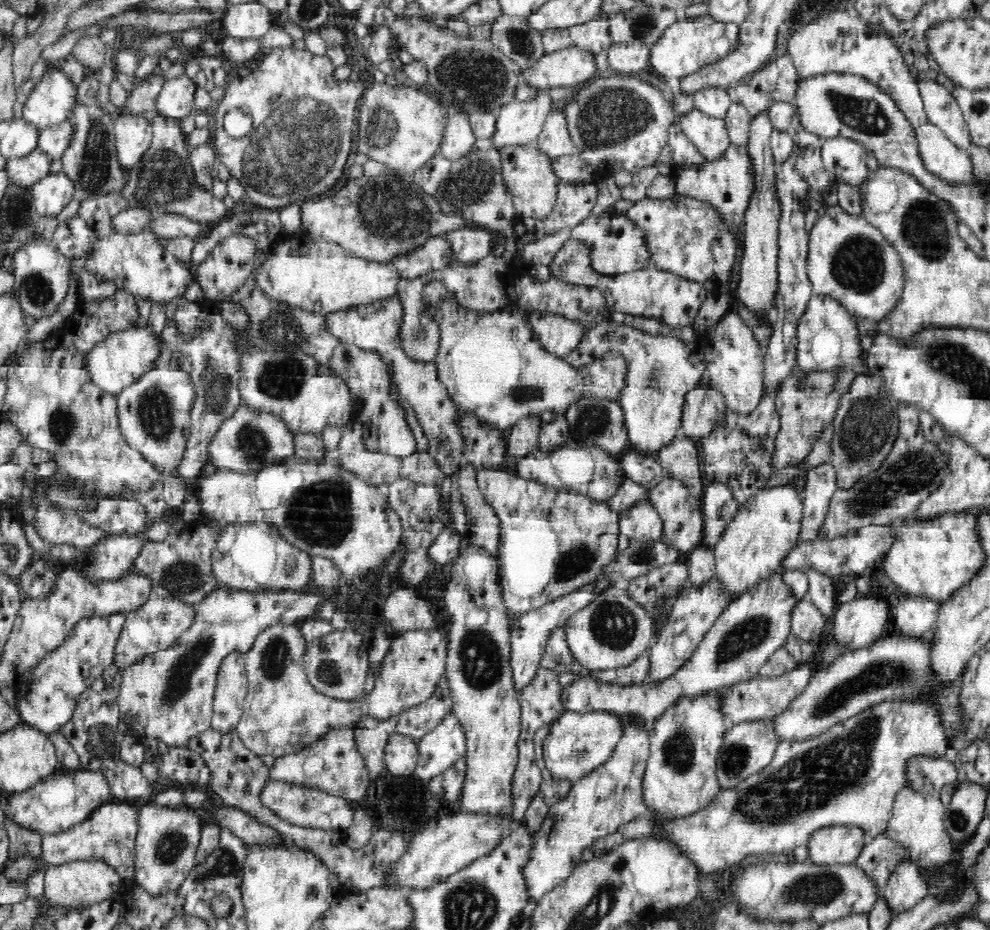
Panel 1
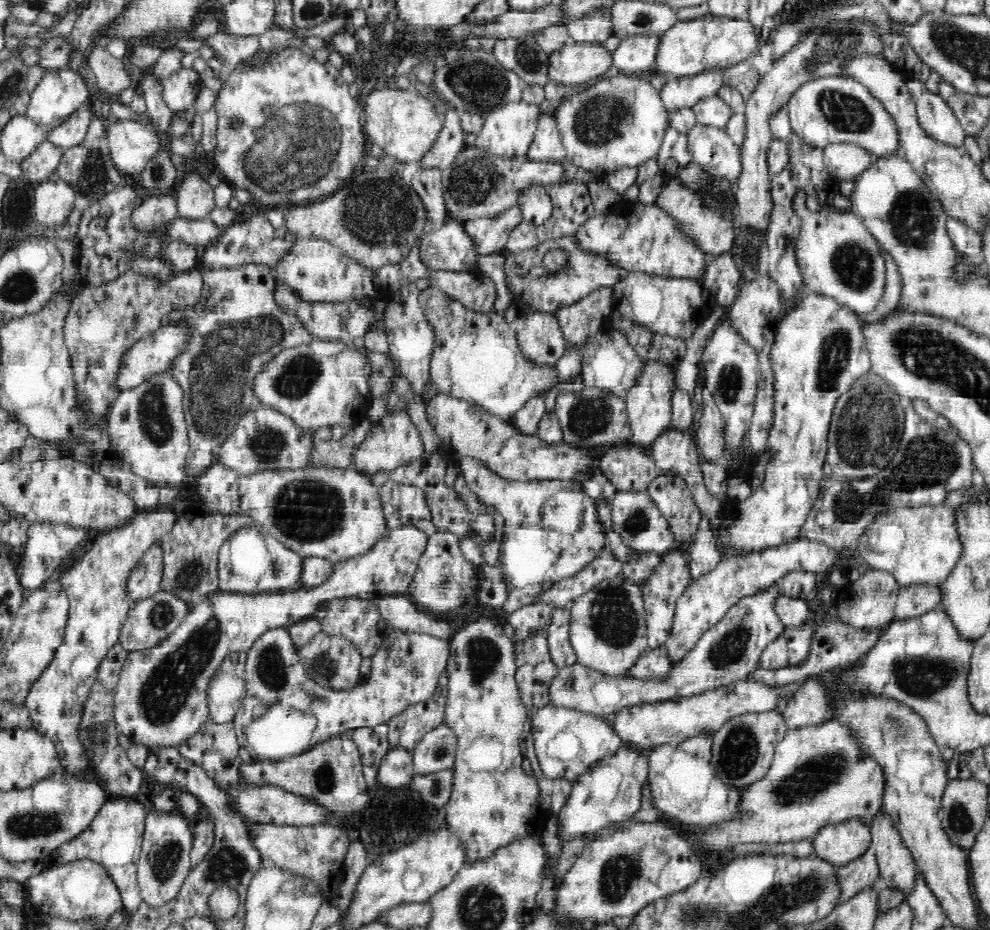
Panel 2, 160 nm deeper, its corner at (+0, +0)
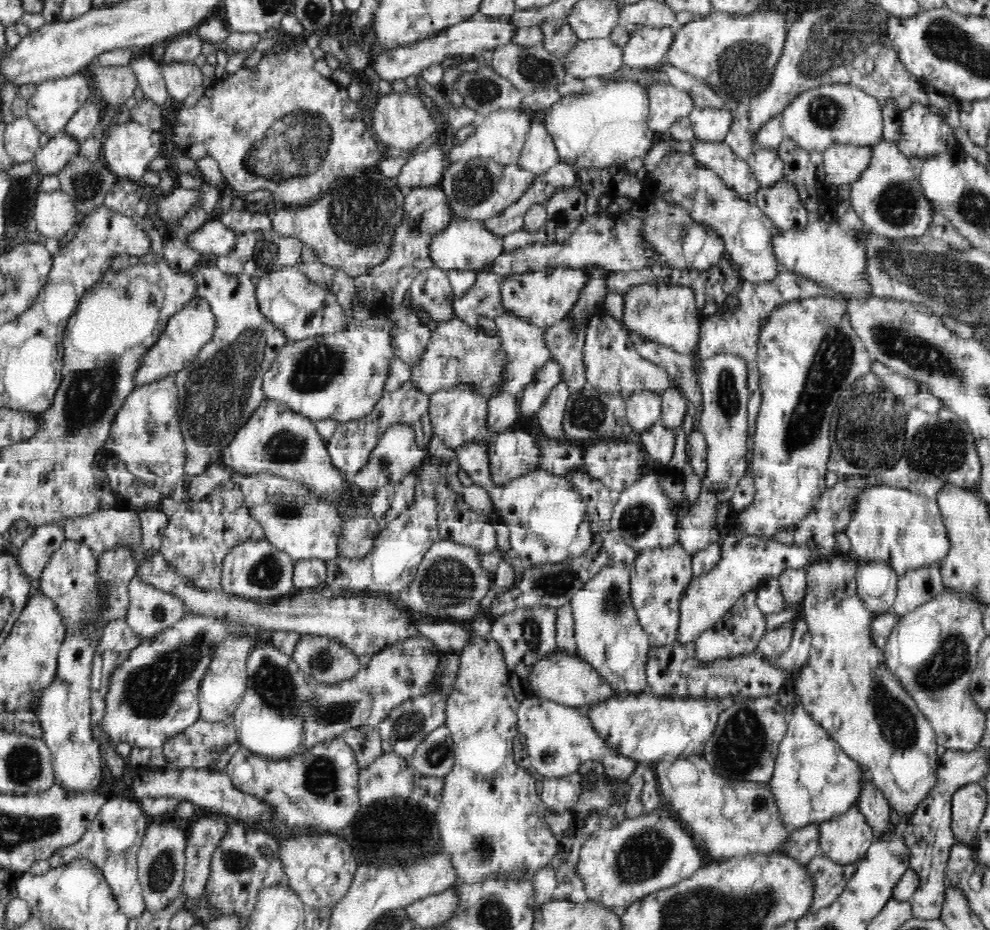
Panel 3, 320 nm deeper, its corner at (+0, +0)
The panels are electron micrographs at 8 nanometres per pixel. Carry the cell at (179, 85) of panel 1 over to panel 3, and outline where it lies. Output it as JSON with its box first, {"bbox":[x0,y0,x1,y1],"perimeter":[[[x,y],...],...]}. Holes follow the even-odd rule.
{"bbox":[161,62,202,103],"perimeter":[[[193,62],[162,64],[161,71],[168,94],[178,102],[182,103],[198,86],[202,85],[202,71]]]}

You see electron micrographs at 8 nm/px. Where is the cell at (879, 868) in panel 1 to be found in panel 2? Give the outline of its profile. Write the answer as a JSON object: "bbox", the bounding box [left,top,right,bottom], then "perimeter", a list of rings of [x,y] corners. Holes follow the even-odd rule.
{"bbox":[838,846,881,902],"perimeter":[[[870,846],[866,852],[846,865],[838,867],[842,885],[842,902],[854,898],[862,890],[881,885],[880,868],[875,849]]]}

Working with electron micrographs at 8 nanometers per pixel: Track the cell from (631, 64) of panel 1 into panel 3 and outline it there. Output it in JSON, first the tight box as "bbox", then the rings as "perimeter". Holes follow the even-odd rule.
{"bbox":[621,27,675,68],"perimeter":[[[643,27],[631,31],[628,42],[621,50],[623,68],[644,68],[660,64],[669,49],[675,27]]]}

